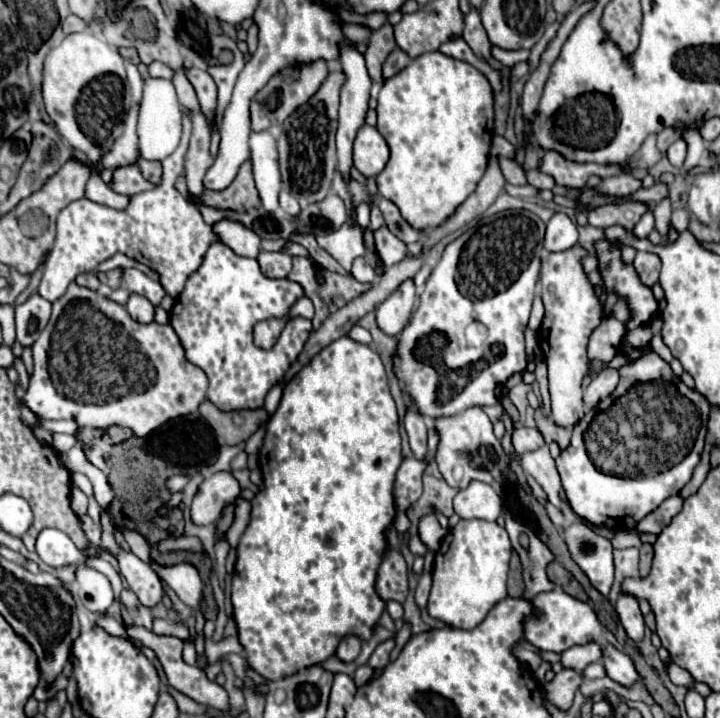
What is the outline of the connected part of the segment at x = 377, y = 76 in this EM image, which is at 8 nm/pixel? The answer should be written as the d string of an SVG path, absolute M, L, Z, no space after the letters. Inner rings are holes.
M386 23L378 31L370 33L368 45L366 45L366 65L368 65L368 73L374 83L382 83L382 79L384 79L382 65L394 47L396 47L394 29L390 23Z

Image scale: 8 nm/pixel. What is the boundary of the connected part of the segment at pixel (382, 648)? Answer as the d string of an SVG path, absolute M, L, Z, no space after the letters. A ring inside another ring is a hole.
M394 639L382 641L382 643L374 649L372 657L368 659L368 665L374 667L374 669L382 669L382 667L386 667L386 665L388 665L388 659L390 659L390 651L394 649L394 645L396 645Z

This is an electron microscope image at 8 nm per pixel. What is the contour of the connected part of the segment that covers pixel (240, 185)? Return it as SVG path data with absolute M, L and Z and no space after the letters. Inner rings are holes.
M246 161L236 179L224 189L224 191L208 191L204 189L200 195L190 195L190 199L194 203L202 203L208 207L216 207L216 209L232 209L232 211L240 211L246 213L254 207L260 205L260 197L252 179L252 163Z

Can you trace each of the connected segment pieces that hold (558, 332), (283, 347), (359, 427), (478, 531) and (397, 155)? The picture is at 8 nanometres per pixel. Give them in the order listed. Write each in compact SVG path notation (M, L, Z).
M574 245L568 251L550 253L542 261L540 283L542 283L542 303L546 309L546 347L544 357L548 365L548 387L552 399L552 419L554 423L568 427L576 425L584 417L584 403L582 403L582 379L588 373L588 357L586 345L590 333L600 325L606 311L600 299L594 293L594 285L590 283L582 259L588 251L580 245Z
M214 243L208 253L204 255L204 261L198 271L194 271L184 291L178 295L172 311L170 311L170 325L176 331L180 345L184 347L186 359L200 367L208 375L208 391L206 397L212 401L220 411L238 411L238 409L260 409L264 407L266 393L278 385L288 371L290 363L298 357L298 353L304 349L304 343L308 341L308 335L312 333L312 321L304 317L288 319L280 339L276 345L266 351L254 345L252 341L252 327L258 321L270 319L270 317L286 317L290 307L304 295L304 289L300 283L290 279L270 279L260 271L260 265L256 259L240 257L236 255L228 245Z
M350 337L332 341L320 355L312 359L306 367L302 367L296 377L284 387L282 401L268 421L268 431L264 437L264 445L260 449L260 469L264 477L264 489L256 493L252 499L252 515L250 523L240 537L238 543L238 571L234 571L232 579L232 605L234 605L234 621L238 625L238 637L244 645L244 655L250 663L250 667L260 673L268 681L276 681L282 677L288 677L304 667L318 665L332 657L336 653L336 647L344 635L358 635L360 639L368 639L384 611L384 601L374 591L376 581L376 567L380 565L380 559L386 551L386 527L392 525L396 517L394 497L392 497L392 485L396 471L402 463L400 453L400 433L398 433L398 413L394 399L388 389L386 371L382 365L382 359L376 351L372 351L368 345L356 343Z
M460 519L454 529L442 539L434 557L432 589L428 599L428 613L456 629L474 629L484 621L488 611L506 599L508 563L512 557L510 539L504 527L480 519Z
M430 51L412 59L410 65L384 81L378 95L376 127L390 147L390 161L376 177L378 193L396 203L404 219L414 229L424 231L444 223L482 179L488 163L494 125L492 97L492 87L480 71L440 51Z

